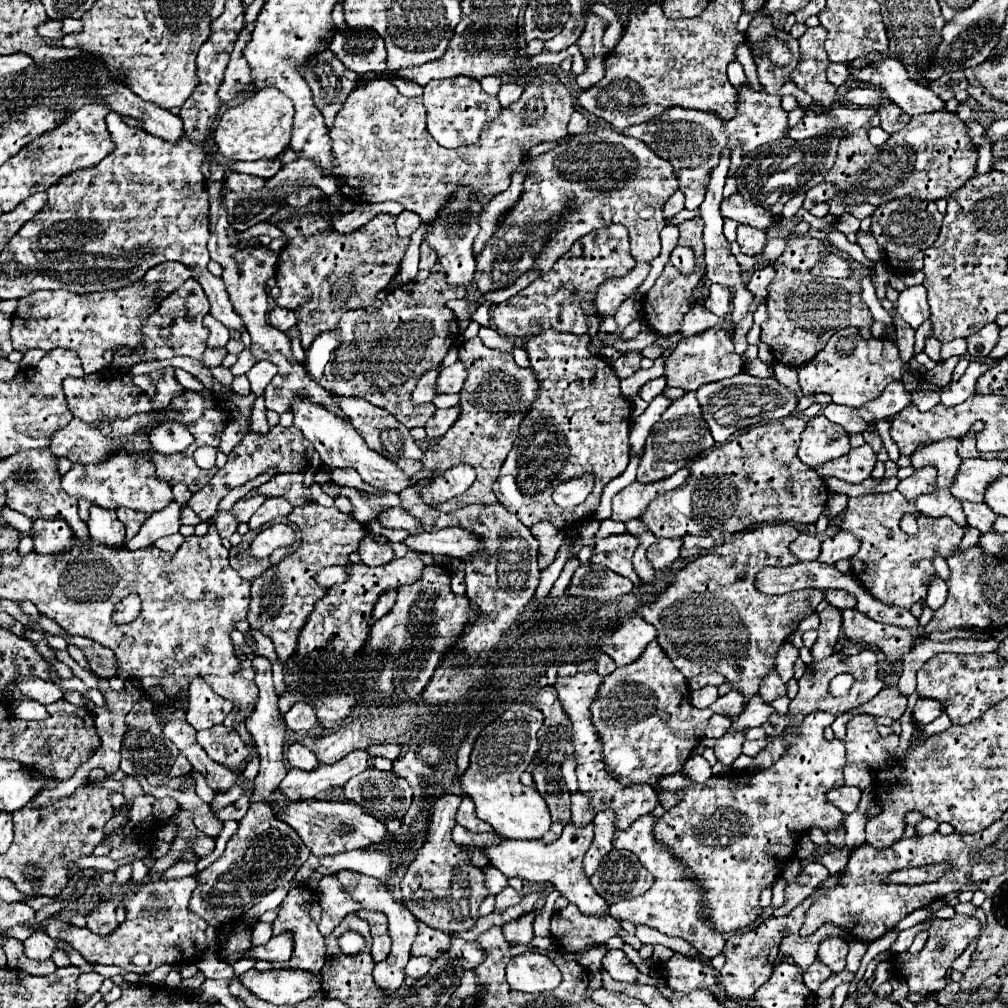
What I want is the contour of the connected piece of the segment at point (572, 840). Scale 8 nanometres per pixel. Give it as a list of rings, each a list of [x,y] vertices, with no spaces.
[[[572,821],[566,823],[562,835],[558,841],[544,845],[542,841],[502,841],[498,845],[484,847],[484,853],[490,859],[490,865],[496,867],[506,877],[520,877],[530,883],[546,883],[552,881],[554,887],[570,901],[574,903],[582,913],[588,915],[602,915],[608,911],[608,903],[594,891],[590,881],[582,873],[582,859],[588,851],[590,843],[594,839],[594,827],[592,823],[584,827],[576,827]]]

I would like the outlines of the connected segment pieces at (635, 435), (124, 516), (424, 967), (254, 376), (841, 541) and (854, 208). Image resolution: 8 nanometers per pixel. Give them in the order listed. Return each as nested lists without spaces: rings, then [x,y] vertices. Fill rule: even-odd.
[[[658,395],[638,419],[632,419],[632,429],[630,429],[630,455],[638,455],[640,457],[644,453],[646,437],[650,435],[652,425],[658,421],[658,417],[662,415],[662,411],[668,405],[670,405],[670,399],[664,397],[664,395]]]
[[[118,507],[118,519],[124,523],[126,527],[126,541],[130,541],[142,527],[142,523],[148,519],[146,513],[138,513],[138,511],[132,511],[132,509],[126,509],[126,507]]]
[[[410,957],[408,965],[406,965],[406,977],[420,979],[420,977],[424,977],[430,971],[430,965],[432,965],[432,959],[426,959],[426,957]]]
[[[258,361],[248,373],[246,377],[250,379],[250,387],[252,387],[252,393],[254,395],[262,395],[266,385],[272,381],[272,377],[276,375],[276,369],[272,363],[268,361]]]
[[[840,531],[822,543],[818,561],[834,565],[842,559],[852,559],[858,553],[858,547],[860,547],[860,539],[856,535],[850,535],[848,531]]]
[[[858,203],[858,205],[850,205],[846,211],[850,215],[854,215],[856,219],[864,219],[864,217],[868,217],[874,211],[874,207],[870,203]]]

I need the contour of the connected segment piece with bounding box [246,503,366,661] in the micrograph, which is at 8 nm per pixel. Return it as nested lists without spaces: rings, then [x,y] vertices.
[[[318,503],[294,507],[290,521],[302,529],[302,545],[250,583],[250,607],[246,617],[252,629],[258,629],[272,639],[280,661],[292,657],[298,643],[296,639],[314,609],[314,603],[326,595],[318,587],[314,575],[326,565],[346,565],[348,555],[358,547],[366,533],[366,527],[358,523],[352,513],[342,513],[336,507],[328,509]]]

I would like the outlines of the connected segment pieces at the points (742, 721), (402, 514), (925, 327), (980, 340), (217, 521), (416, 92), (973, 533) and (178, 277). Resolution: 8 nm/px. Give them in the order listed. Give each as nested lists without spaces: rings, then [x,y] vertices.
[[[756,695],[756,697],[750,699],[746,711],[736,717],[736,721],[732,723],[730,729],[744,731],[744,729],[750,729],[750,727],[760,727],[760,725],[764,725],[764,723],[768,721],[768,717],[770,717],[772,713],[774,713],[774,707],[766,705],[766,703],[760,699],[760,695]]]
[[[404,509],[384,511],[384,513],[378,515],[378,519],[380,519],[380,523],[382,523],[384,527],[388,527],[388,529],[406,529],[410,535],[424,531],[422,525],[420,525],[420,521],[414,519],[410,513],[406,513]]]
[[[930,317],[916,330],[915,334],[915,345],[914,345],[914,356],[923,351],[925,347],[925,342],[932,333],[932,324]]]
[[[988,323],[978,333],[966,337],[968,353],[976,359],[984,359],[992,351],[992,347],[998,343],[998,333],[1000,333],[1000,329],[996,327],[996,323]]]
[[[216,511],[216,515],[210,521],[218,529],[220,537],[230,537],[238,527],[238,521],[234,519],[234,515],[230,511]]]
[[[394,79],[392,83],[402,91],[404,97],[420,97],[422,91],[424,91],[422,85],[418,85],[418,83],[406,83],[404,79]]]
[[[968,527],[967,533],[963,537],[963,539],[959,545],[959,551],[961,553],[963,553],[968,548],[977,545],[979,538],[980,538],[980,535],[981,535],[980,531],[978,531],[977,529],[974,529],[972,527]]]
[[[168,261],[168,263],[152,267],[144,275],[142,285],[146,287],[146,285],[152,285],[152,283],[158,283],[158,301],[162,301],[190,277],[192,277],[192,271],[188,267],[184,267],[182,263]]]

